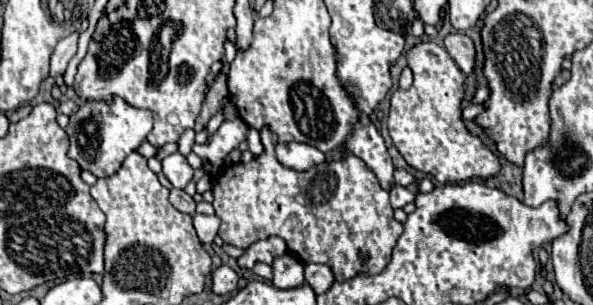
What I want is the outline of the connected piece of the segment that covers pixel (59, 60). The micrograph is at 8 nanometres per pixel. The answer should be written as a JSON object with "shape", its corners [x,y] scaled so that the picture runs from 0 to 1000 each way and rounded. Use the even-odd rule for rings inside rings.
{"shape":[[[140,62],[140,75],[137,75],[137,89],[126,102],[126,108],[120,108],[116,121],[110,121],[110,128],[103,128],[99,141],[96,141],[96,154],[93,154],[93,174],[89,174],[89,187],[86,187],[86,233],[83,233],[83,246],[106,246],[106,233],[113,226],[113,207],[120,200],[120,187],[130,174],[130,128],[133,128],[133,115],[143,102],[150,89],[150,62]]]}

